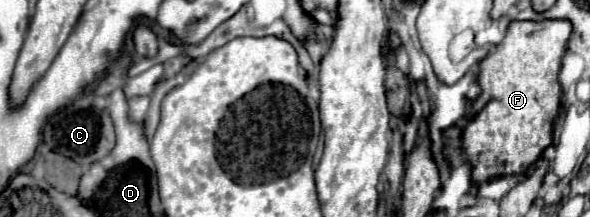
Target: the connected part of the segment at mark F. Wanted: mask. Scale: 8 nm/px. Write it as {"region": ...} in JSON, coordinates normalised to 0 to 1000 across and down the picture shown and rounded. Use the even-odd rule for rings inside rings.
{"region":[[[920,88],[920,97],[866,97],[856,152],[856,180],[839,217],[836,244],[829,244],[815,290],[812,290],[812,382],[819,392],[819,429],[802,465],[802,530],[795,576],[785,604],[785,677],[788,677],[788,714],[802,770],[802,834],[808,853],[815,853],[819,834],[832,834],[839,816],[849,806],[866,806],[866,797],[890,797],[897,779],[900,751],[907,751],[917,705],[934,668],[934,622],[937,622],[937,548],[947,512],[951,484],[951,382],[947,382],[947,318],[951,318],[951,272],[958,253],[961,226],[961,189],[968,161],[968,106],[961,88]]]}

